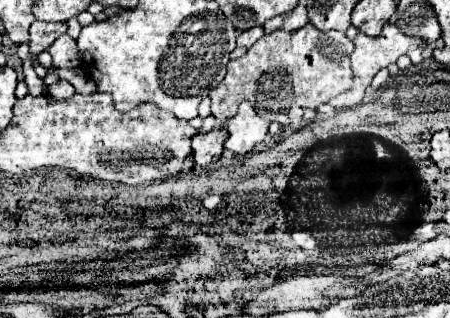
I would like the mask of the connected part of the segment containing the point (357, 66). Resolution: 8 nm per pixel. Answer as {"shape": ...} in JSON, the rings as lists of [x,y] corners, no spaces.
{"shape":[[[386,23],[386,25],[382,27],[382,33],[380,33],[378,37],[370,37],[370,35],[358,31],[358,35],[354,37],[354,51],[352,51],[352,55],[350,55],[350,67],[352,67],[352,75],[354,75],[354,85],[352,85],[352,89],[350,89],[348,93],[344,93],[342,97],[334,99],[334,105],[336,105],[338,109],[340,109],[340,107],[358,105],[358,103],[362,101],[362,97],[364,97],[366,87],[372,83],[374,75],[378,73],[378,69],[388,67],[390,63],[396,63],[396,59],[398,59],[400,55],[408,53],[410,49],[414,49],[414,47],[420,45],[420,43],[422,43],[420,39],[404,35],[396,25],[390,25],[390,23]]]}

